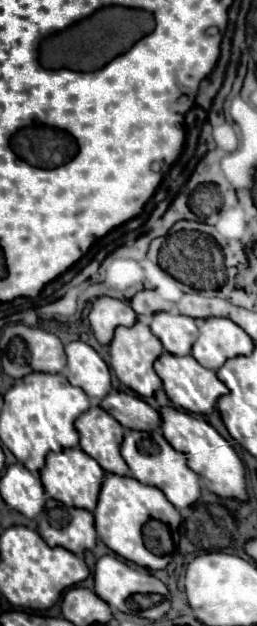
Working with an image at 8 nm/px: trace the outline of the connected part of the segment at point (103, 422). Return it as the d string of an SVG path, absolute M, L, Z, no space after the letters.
M90 407L76 421L80 433L80 447L84 453L94 457L106 473L128 475L130 469L120 455L122 425L100 407Z

